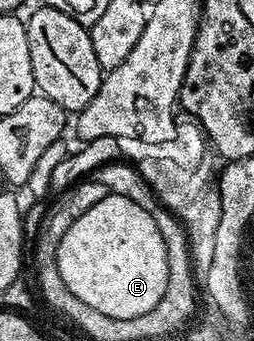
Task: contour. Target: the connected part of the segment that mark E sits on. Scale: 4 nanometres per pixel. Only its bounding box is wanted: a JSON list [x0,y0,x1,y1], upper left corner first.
[57,193,171,320]

